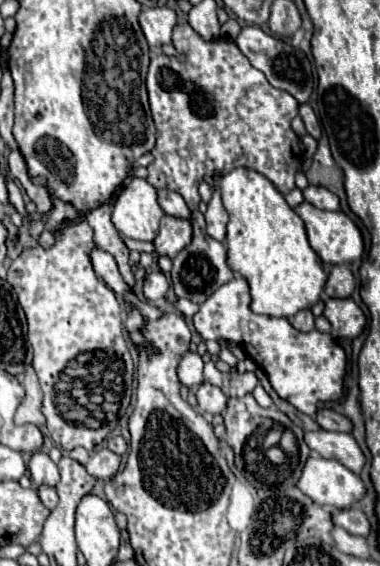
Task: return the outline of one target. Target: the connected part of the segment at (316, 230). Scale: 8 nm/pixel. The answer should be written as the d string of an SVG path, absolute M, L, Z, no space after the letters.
M302 202L294 208L294 212L304 220L306 234L310 240L312 250L318 254L318 258L326 264L348 264L352 260L358 260L364 252L364 242L358 226L344 214L344 212L328 212L310 206L308 202Z

